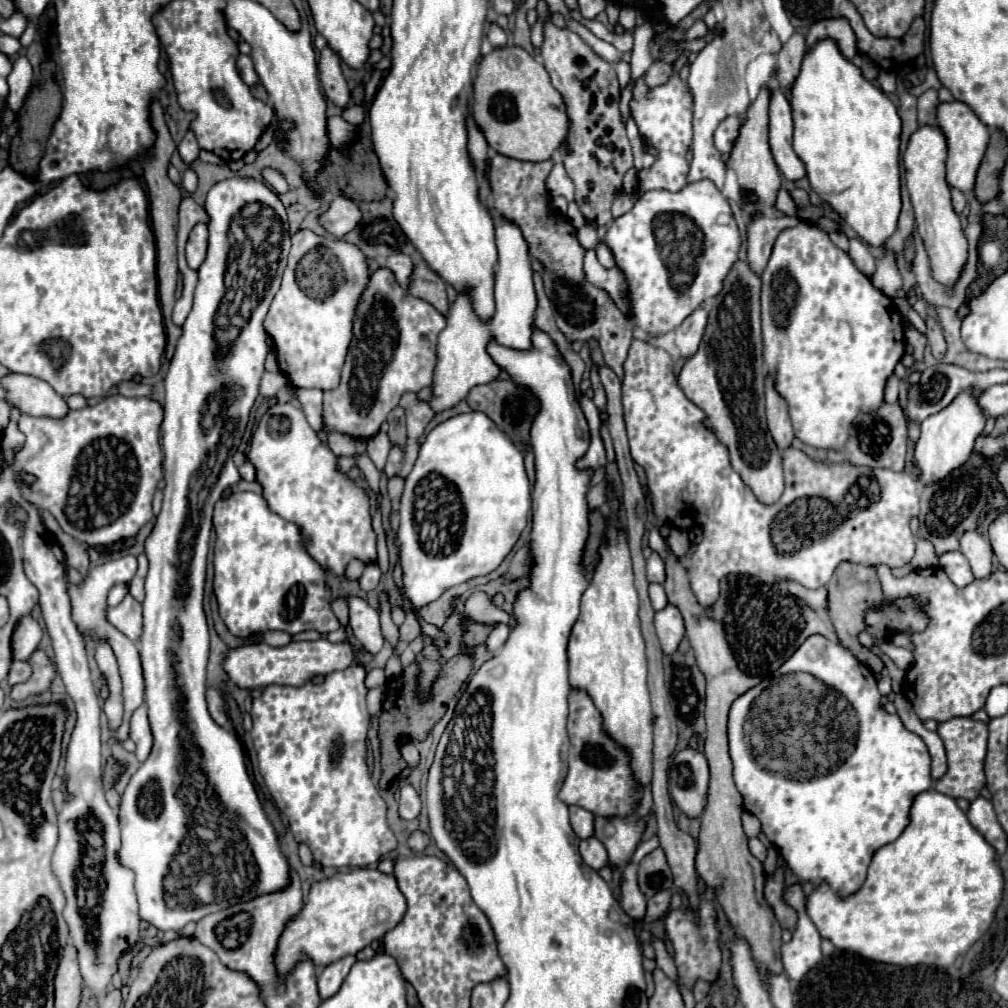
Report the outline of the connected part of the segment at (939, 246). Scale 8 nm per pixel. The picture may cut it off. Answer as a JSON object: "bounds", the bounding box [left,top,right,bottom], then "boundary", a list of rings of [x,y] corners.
{"bounds":[903,125,967,285],"boundary":[[[923,125],[909,137],[903,163],[905,163],[905,179],[911,195],[911,203],[915,209],[915,221],[919,235],[923,237],[925,249],[931,259],[933,277],[939,283],[953,285],[967,261],[967,239],[963,235],[957,213],[951,207],[949,185],[945,181],[945,159],[947,159],[947,139],[937,125]]]}

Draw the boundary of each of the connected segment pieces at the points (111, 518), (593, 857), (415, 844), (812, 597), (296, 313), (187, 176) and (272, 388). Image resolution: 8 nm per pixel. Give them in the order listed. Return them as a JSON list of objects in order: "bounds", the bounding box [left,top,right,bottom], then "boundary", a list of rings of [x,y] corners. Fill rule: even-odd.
[{"bounds":[15,395,163,545],"boundary":[[[109,395],[93,407],[69,411],[61,421],[49,417],[23,415],[19,429],[25,433],[25,447],[15,455],[15,469],[33,473],[37,481],[23,489],[39,509],[51,511],[61,529],[87,545],[111,545],[125,537],[135,537],[137,531],[153,517],[153,495],[163,479],[163,453],[159,443],[159,423],[163,407],[147,397],[129,399],[123,395]]]},{"bounds":[579,837,607,871],"boundary":[[[595,837],[581,839],[581,843],[579,843],[579,853],[581,853],[583,861],[585,861],[591,869],[595,869],[595,871],[599,871],[601,867],[607,865],[607,851],[605,851],[603,843],[597,841]]]},{"bounds":[409,831,429,851],"boundary":[[[423,831],[411,833],[411,837],[409,837],[409,847],[411,847],[411,849],[423,851],[427,845],[429,845],[429,837],[427,837]]]},{"bounds":[785,581,825,609],"boundary":[[[785,581],[785,587],[787,587],[793,595],[801,597],[809,607],[813,607],[813,609],[825,609],[825,587],[807,589],[807,587],[803,587],[803,585],[795,583],[795,581]]]},{"bounds":[265,229,369,389],"boundary":[[[301,229],[291,235],[291,253],[289,263],[283,273],[281,289],[277,291],[271,309],[265,319],[265,331],[275,341],[279,369],[289,375],[295,387],[317,387],[317,389],[335,389],[341,381],[341,369],[345,355],[353,337],[353,317],[359,305],[359,299],[369,283],[369,263],[363,251],[343,239],[325,239],[313,231]]]},{"bounds":[181,167,198,193],"boundary":[[[188,167],[183,174],[181,186],[183,190],[193,193],[198,185],[198,177],[192,167]]]},{"bounds":[259,371,287,397],"boundary":[[[265,371],[265,373],[263,373],[263,379],[261,379],[259,391],[261,391],[261,395],[265,395],[265,397],[275,397],[275,393],[277,393],[283,385],[287,385],[287,381],[281,377],[281,373],[269,373],[269,371]]]}]

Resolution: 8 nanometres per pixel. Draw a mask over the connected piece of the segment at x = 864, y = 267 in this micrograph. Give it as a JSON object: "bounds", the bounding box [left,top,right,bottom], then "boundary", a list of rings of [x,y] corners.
{"bounds":[849,239,875,277],"boundary":[[[851,239],[851,249],[849,249],[849,257],[855,263],[855,267],[865,273],[867,277],[873,275],[875,269],[875,257],[871,255],[871,251],[867,249],[867,245],[863,245],[859,239]]]}

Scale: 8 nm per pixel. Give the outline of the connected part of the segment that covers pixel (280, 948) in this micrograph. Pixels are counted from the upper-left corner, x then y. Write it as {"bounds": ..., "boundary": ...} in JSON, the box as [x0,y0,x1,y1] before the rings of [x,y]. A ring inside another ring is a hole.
{"bounds":[275,869,405,979],"boundary":[[[353,869],[349,873],[337,871],[333,877],[313,883],[303,909],[285,923],[275,951],[275,971],[279,979],[285,979],[301,959],[325,967],[345,955],[355,955],[393,929],[403,915],[405,897],[401,897],[391,875],[377,869]],[[377,911],[383,911],[383,923],[377,917]]]}

